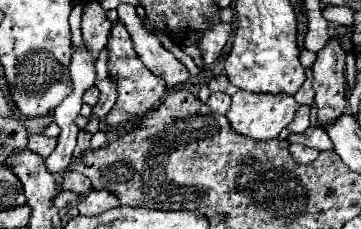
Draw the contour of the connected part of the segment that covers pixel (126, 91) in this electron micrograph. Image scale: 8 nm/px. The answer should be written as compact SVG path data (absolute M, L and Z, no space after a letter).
M115 21L113 27L111 27L111 33L109 33L109 41L107 41L107 47L109 51L109 59L107 59L107 69L109 69L109 75L113 77L115 81L115 87L117 87L117 101L113 105L113 109L109 111L109 115L105 117L105 123L109 127L119 127L119 125L127 125L129 121L137 119L137 117L143 117L145 113L149 113L153 107L157 107L169 87L165 87L165 81L159 79L157 75L153 75L139 59L139 55L135 53L133 49L133 41L131 41L131 35L127 31L127 27L121 23L121 21Z

